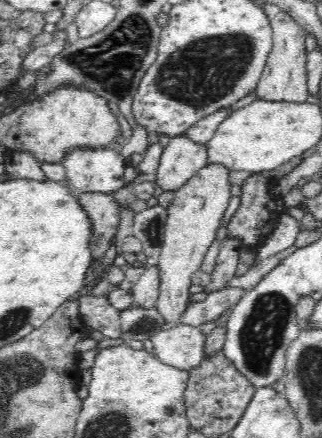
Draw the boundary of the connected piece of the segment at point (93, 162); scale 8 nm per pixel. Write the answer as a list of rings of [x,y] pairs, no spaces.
[[[114,146],[99,150],[72,150],[62,162],[68,188],[80,194],[112,193],[124,187],[125,158]]]

